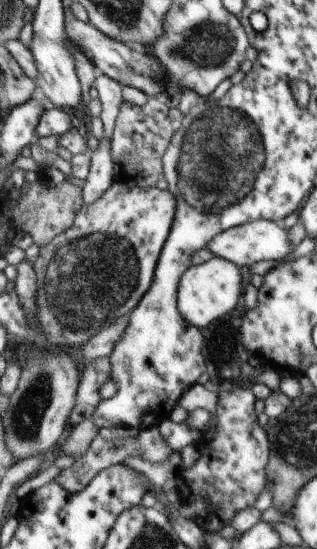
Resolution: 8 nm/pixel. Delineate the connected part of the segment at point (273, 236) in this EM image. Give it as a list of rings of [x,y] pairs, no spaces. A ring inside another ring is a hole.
[[[257,219],[256,221],[231,227],[215,235],[207,243],[207,250],[212,252],[213,256],[230,260],[240,267],[249,267],[253,262],[261,262],[261,260],[281,260],[293,249],[294,247],[291,246],[289,239],[289,232],[279,223],[267,219]]]

